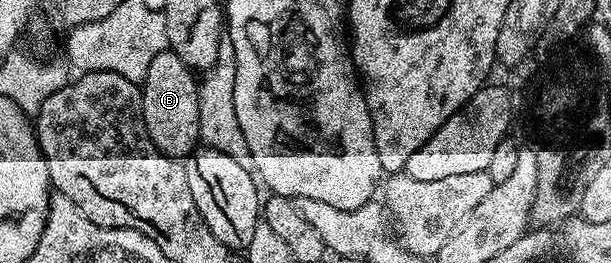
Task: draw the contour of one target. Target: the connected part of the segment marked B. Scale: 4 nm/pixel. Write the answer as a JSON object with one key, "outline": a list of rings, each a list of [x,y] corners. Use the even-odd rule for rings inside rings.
{"outline":[[[164,49],[160,55],[154,56],[142,81],[140,103],[144,109],[144,123],[152,138],[152,145],[170,158],[183,159],[197,149],[200,142],[199,95],[197,75],[189,66],[182,64],[177,54]]]}

